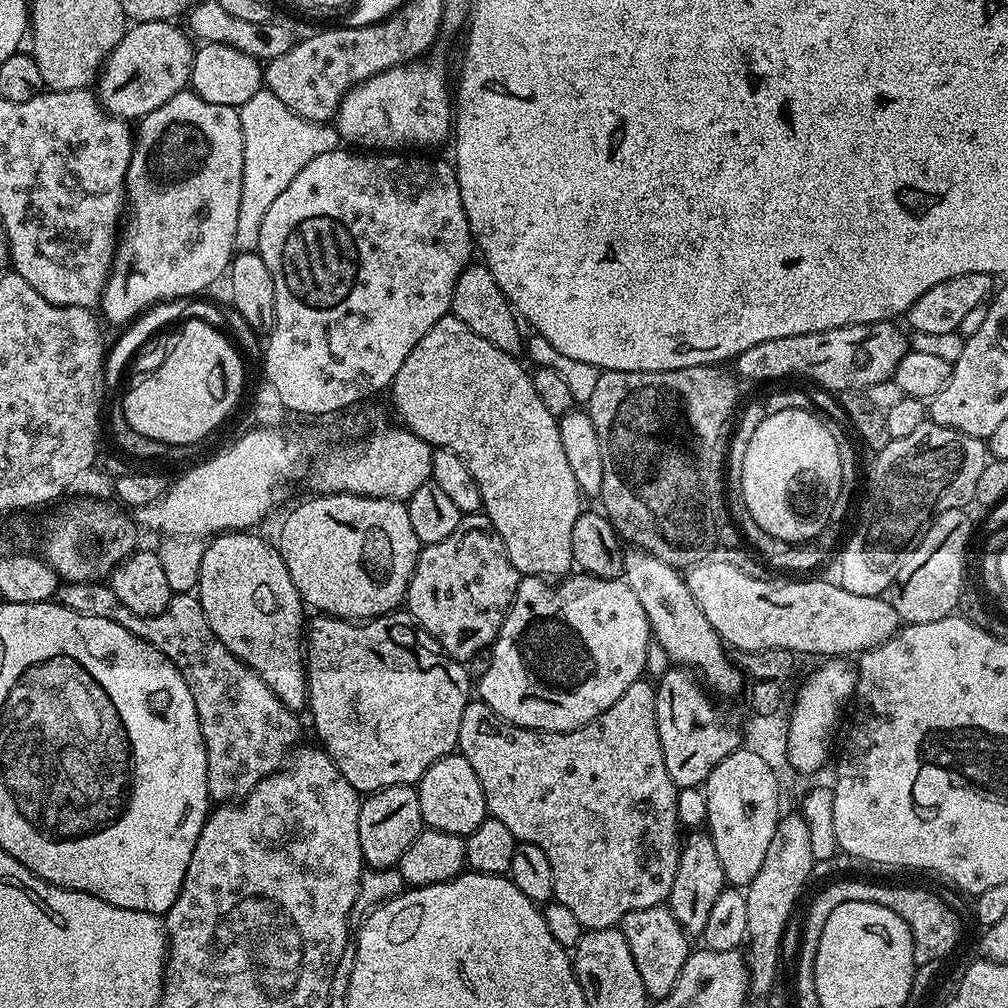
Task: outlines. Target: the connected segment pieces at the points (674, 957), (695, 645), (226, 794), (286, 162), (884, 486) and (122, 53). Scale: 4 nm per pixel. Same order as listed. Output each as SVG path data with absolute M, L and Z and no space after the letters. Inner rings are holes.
M667 906L647 908L626 914L620 919L618 927L626 938L626 946L630 946L630 954L634 954L634 966L638 966L638 974L642 974L649 997L658 1001L670 994L690 955L690 937L682 930L682 926L678 926L678 918L674 918Z
M635 546L624 548L622 566L624 567L622 579L625 584L630 586L630 590L634 590L638 602L642 602L642 610L646 610L646 618L648 625L652 628L655 643L664 645L669 661L681 669L691 670L702 681L703 687L717 697L719 697L718 695L736 696L739 692L741 695L746 688L746 677L740 671L737 661L728 657L730 655L729 649L714 630L714 626L710 626L706 614L702 614L702 608L698 606L698 602L694 602L694 594L690 594L687 579L677 569L671 568L666 562L662 562L662 558L654 558L654 554Z
M61 583L58 603L66 610L74 610L74 614L82 614L90 618L106 618L110 622L118 622L118 626L126 626L130 634L150 642L182 674L186 686L190 686L190 694L194 698L194 706L198 710L198 722L202 730L202 738L206 746L206 762L208 763L208 795L216 802L236 802L248 795L270 774L279 772L286 757L301 743L300 724L296 721L297 713L287 708L281 700L262 682L262 678L250 666L246 666L210 630L210 622L206 622L206 614L200 605L199 595L177 591L162 610L162 614L143 616L134 614L127 606L118 602L118 594L107 583L69 584Z
M262 90L250 98L250 102L240 105L244 157L242 158L242 199L238 202L238 230L236 248L241 252L254 252L258 249L258 233L262 230L262 218L270 211L270 205L278 199L278 194L294 182L298 170L306 166L318 154L335 152L342 141L335 127L324 122L307 120L294 110L274 98L274 94Z
M926 422L914 434L906 434L906 438L889 440L881 452L875 453L874 459L868 472L868 493L860 508L860 525L840 556L838 580L846 588L870 590L873 596L884 596L895 584L902 562L922 542L929 524L946 510L964 508L975 501L978 477L986 463L986 444L981 437Z
M170 20L133 23L118 46L108 53L98 76L98 99L110 115L129 122L139 122L158 110L158 106L170 102L174 94L189 87L194 44L189 33L178 25Z

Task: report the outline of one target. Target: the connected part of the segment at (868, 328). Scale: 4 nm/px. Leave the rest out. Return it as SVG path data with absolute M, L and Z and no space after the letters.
M883 320L877 324L855 324L829 332L798 334L790 338L774 338L771 342L758 342L758 346L750 346L750 350L742 350L742 354L736 357L734 372L741 381L784 380L787 376L805 376L829 388L833 394L866 390L878 382L893 379L898 362L902 362L910 350L909 337L903 336L896 326Z

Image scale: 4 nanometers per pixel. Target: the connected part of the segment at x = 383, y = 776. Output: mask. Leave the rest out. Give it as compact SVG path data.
M404 610L363 622L323 614L313 617L306 632L306 708L312 711L312 724L323 751L356 792L371 794L386 786L415 785L434 762L457 751L462 714L470 699L468 691L474 688L461 661L453 660Z

